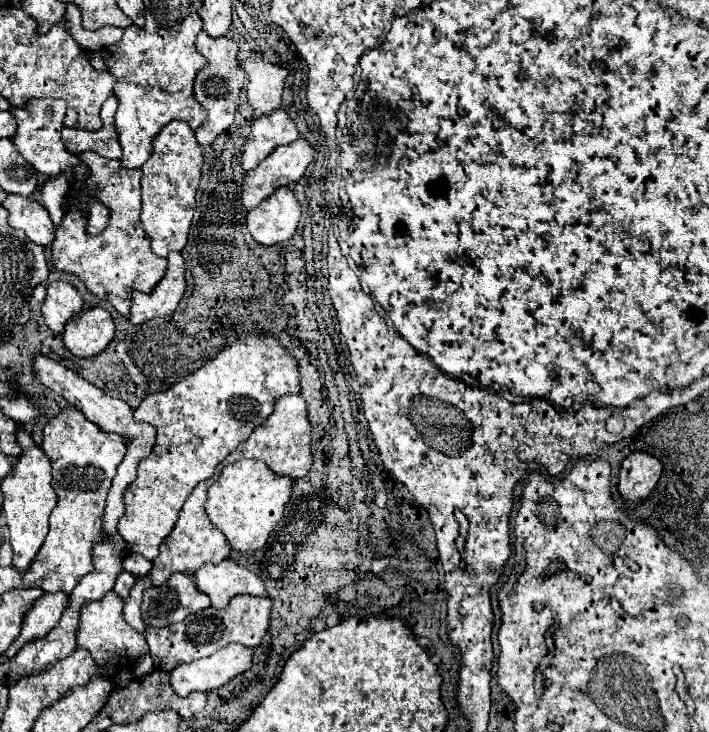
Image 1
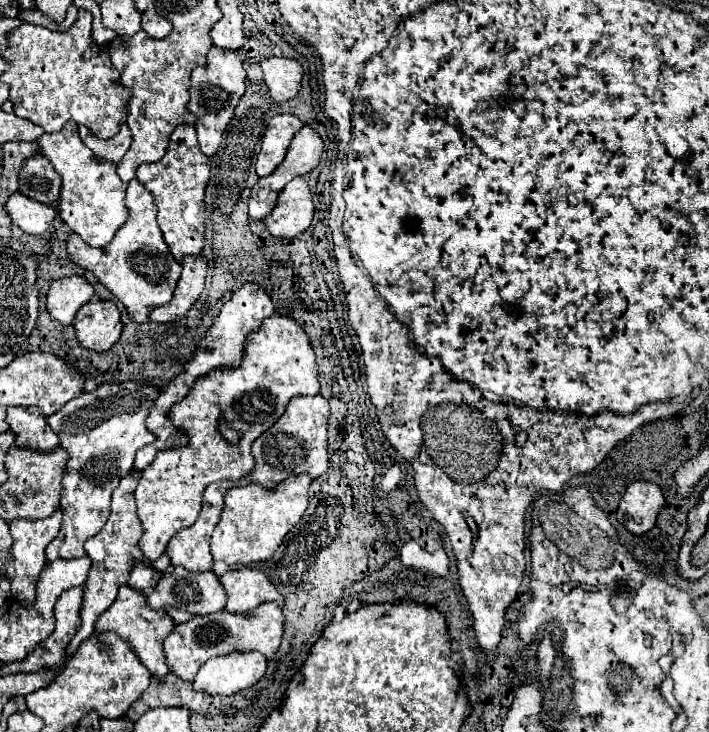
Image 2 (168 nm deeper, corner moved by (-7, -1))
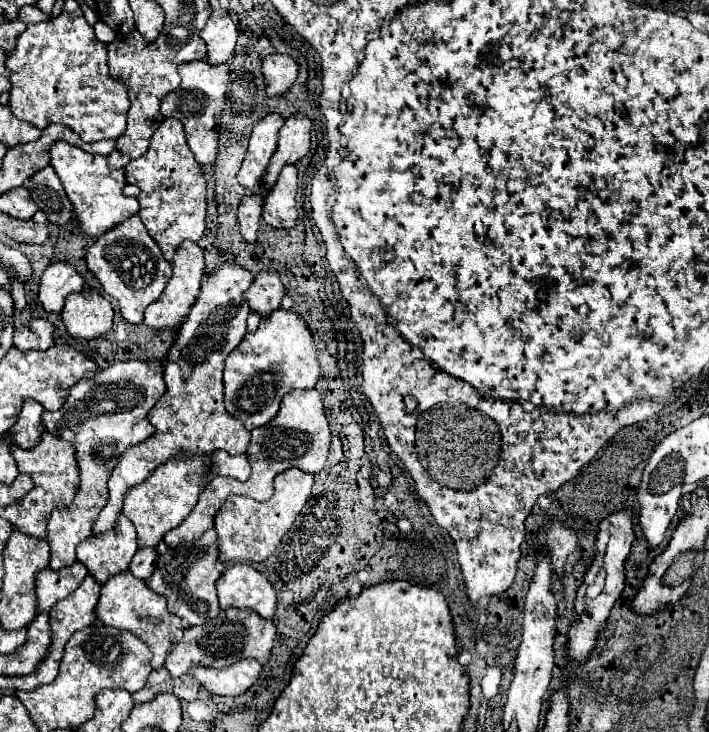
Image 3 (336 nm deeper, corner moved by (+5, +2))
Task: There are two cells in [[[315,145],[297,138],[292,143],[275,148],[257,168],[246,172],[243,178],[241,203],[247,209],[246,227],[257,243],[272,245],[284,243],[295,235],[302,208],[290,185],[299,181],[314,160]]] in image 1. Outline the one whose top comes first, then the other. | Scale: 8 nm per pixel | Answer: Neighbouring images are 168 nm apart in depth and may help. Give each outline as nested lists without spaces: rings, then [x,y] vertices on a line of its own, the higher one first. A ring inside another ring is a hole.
[[[297,138],[292,143],[275,148],[257,168],[246,172],[246,176],[243,178],[241,196],[241,203],[245,209],[249,211],[258,206],[265,198],[271,196],[272,192],[276,192],[277,187],[285,187],[299,181],[314,160],[314,147],[315,145],[309,144],[308,140]]]
[[[290,185],[277,187],[276,192],[248,211],[246,227],[257,243],[284,243],[295,235],[302,208]]]

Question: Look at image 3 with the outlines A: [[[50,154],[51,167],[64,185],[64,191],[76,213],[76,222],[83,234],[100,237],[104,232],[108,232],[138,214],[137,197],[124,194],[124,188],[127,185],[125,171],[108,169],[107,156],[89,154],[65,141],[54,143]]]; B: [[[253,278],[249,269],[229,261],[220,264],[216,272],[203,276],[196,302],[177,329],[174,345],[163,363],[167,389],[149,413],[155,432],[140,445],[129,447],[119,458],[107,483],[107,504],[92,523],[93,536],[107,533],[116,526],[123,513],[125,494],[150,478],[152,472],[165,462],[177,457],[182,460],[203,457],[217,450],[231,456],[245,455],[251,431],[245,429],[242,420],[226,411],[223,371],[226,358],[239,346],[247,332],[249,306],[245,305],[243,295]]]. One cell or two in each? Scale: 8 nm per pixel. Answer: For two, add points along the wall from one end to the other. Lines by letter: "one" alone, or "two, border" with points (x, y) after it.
A: one
B: one

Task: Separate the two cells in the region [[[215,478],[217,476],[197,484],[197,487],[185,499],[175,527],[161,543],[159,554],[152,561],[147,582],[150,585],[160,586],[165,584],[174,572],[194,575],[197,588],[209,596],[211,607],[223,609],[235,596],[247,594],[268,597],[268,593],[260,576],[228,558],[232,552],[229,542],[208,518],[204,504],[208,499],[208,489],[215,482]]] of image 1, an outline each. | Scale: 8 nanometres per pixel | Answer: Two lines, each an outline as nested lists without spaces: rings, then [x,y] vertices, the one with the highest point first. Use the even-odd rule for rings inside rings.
[[[217,476],[204,480],[201,484],[197,484],[179,512],[177,523],[171,533],[159,547],[159,554],[152,561],[152,569],[147,577],[150,585],[160,586],[167,582],[169,576],[174,572],[182,572],[183,574],[194,575],[204,564],[219,564],[228,558],[232,552],[229,542],[222,532],[219,532],[215,525],[209,520],[204,504],[208,499],[208,489]]]
[[[233,559],[219,564],[204,564],[194,574],[197,588],[209,596],[211,607],[226,608],[238,595],[268,597],[261,577]]]

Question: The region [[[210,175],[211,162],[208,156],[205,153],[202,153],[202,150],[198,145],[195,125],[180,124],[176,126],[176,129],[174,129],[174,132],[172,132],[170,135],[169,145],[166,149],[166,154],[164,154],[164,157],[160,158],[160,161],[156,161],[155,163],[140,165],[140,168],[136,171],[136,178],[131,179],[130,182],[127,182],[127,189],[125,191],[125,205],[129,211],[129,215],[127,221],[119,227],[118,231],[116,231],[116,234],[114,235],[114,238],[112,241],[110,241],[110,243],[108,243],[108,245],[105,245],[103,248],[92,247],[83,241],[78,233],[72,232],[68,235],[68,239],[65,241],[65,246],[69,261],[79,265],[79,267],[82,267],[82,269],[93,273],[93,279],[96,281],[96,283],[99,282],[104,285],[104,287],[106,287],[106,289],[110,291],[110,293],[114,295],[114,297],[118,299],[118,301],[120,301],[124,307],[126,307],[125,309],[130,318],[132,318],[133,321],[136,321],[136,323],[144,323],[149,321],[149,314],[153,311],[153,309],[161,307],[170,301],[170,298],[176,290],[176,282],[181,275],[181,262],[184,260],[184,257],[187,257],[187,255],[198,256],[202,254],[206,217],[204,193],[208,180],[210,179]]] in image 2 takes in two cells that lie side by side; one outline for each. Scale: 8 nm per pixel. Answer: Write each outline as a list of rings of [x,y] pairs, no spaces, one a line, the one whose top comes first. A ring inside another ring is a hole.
[[[180,124],[171,133],[164,157],[155,163],[140,165],[136,178],[153,195],[157,222],[170,253],[177,263],[187,255],[202,254],[205,232],[205,188],[211,175],[211,162],[198,145],[195,125]]]
[[[137,178],[127,182],[125,205],[129,211],[127,221],[119,227],[108,245],[103,248],[92,247],[83,241],[78,233],[72,232],[68,235],[65,246],[69,261],[93,273],[93,279],[96,283],[99,282],[104,285],[126,307],[125,309],[133,321],[144,323],[149,321],[149,314],[153,309],[161,307],[170,301],[176,290],[176,282],[181,275],[181,263],[177,263],[164,241],[162,230],[160,230],[157,222],[157,207],[154,203],[153,195],[148,192],[148,189]]]

